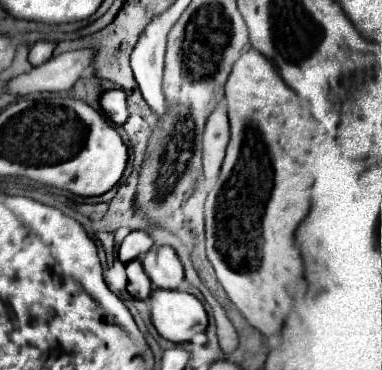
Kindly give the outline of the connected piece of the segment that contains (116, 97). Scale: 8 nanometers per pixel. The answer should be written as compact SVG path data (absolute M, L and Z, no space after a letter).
M109 90L109 92L105 92L103 94L103 98L101 98L101 108L105 110L105 114L117 124L117 126L121 126L121 124L125 124L125 120L127 120L127 96L125 96L125 92L123 90Z

